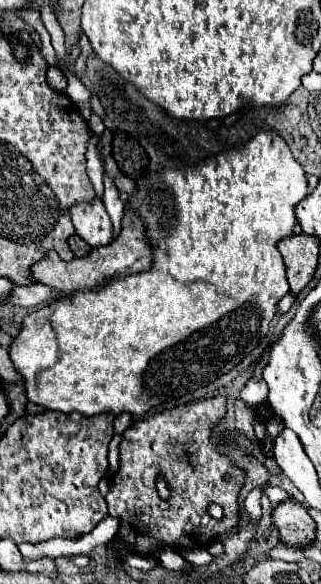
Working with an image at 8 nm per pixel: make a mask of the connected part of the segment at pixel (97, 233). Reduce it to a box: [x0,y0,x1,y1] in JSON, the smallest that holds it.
[71,199,113,247]

